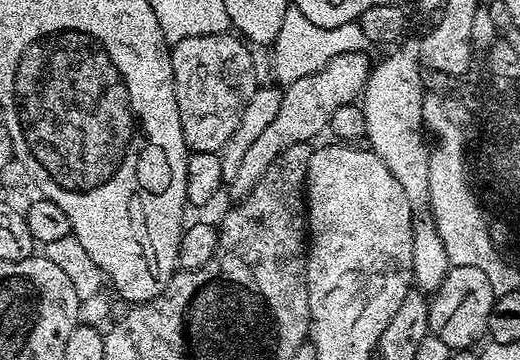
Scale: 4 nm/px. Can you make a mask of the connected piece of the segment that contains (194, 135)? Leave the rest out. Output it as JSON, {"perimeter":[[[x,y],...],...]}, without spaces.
{"perimeter":[[[237,34],[209,35],[208,37],[184,37],[184,41],[170,47],[172,77],[176,105],[180,109],[180,121],[184,129],[184,141],[191,152],[221,152],[222,147],[236,133],[240,117],[244,117],[244,105],[258,92],[260,80],[254,68],[254,55],[251,48]]]}

